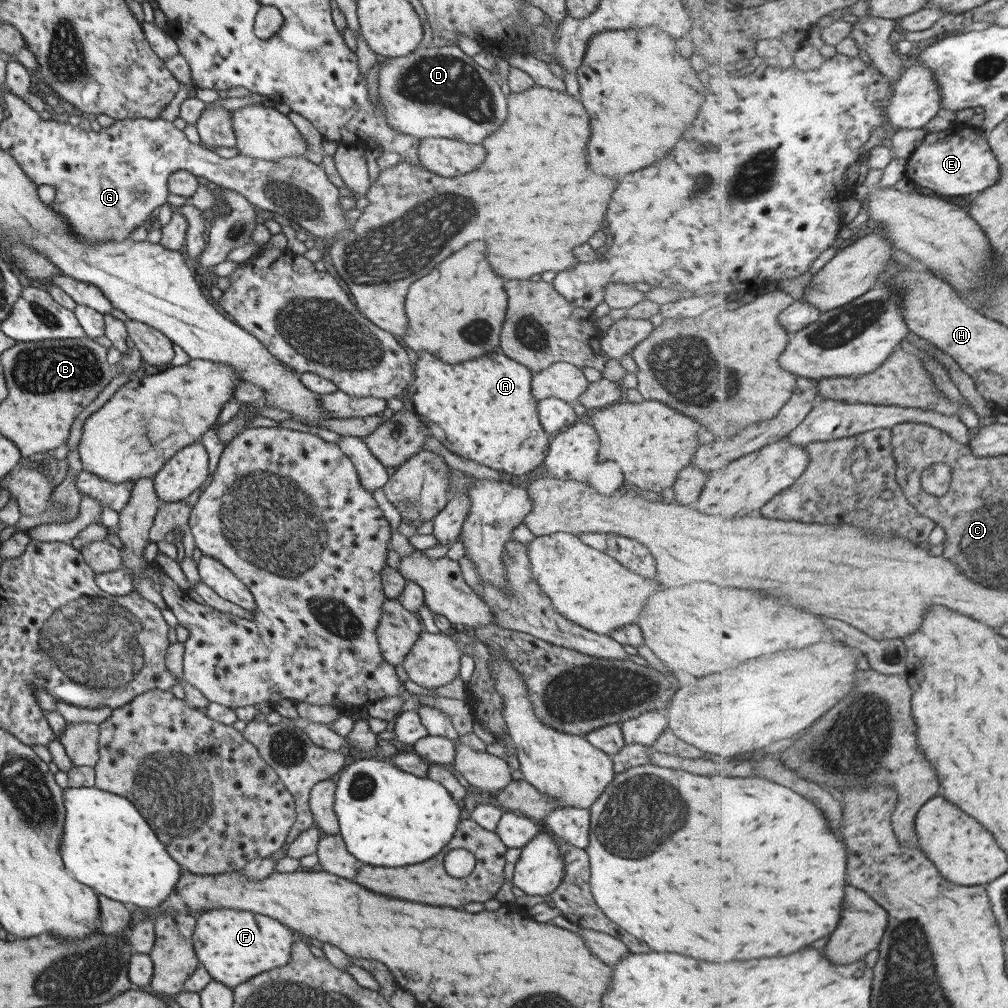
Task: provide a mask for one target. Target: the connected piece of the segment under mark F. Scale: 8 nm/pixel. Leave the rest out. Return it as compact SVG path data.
M209 909L196 915L197 924L191 933L191 946L201 965L215 982L227 988L277 966L285 966L291 959L294 934L287 927L269 916L230 909Z

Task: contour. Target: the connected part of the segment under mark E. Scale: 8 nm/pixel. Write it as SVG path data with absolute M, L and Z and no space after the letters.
M947 128L938 134L929 133L916 152L913 152L908 159L907 179L913 184L931 189L936 194L967 196L975 192L979 194L985 188L993 186L1001 176L1000 165L989 142L977 134L977 129L963 130L961 142L961 130Z

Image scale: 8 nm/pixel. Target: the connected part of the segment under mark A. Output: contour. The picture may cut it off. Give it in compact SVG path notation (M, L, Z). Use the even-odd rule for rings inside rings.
M493 352L461 364L443 364L429 354L419 354L415 378L406 392L414 414L449 452L506 477L519 476L542 464L550 441L537 418L537 400L531 396L532 373L508 356Z

